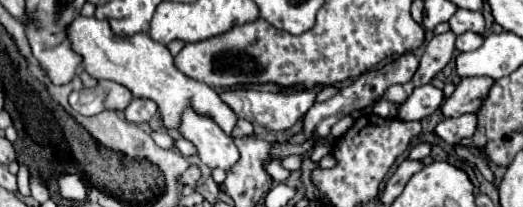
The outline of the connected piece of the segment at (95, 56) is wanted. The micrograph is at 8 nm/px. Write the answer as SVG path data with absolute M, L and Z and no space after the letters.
M77 17L73 25L67 29L67 37L73 43L73 49L81 53L83 63L81 67L95 79L109 79L119 85L125 85L133 97L137 99L151 99L157 103L163 119L165 129L179 129L181 115L185 107L191 107L195 113L211 117L229 137L239 121L235 111L221 101L219 93L215 89L203 89L199 93L199 81L187 77L181 73L175 63L169 49L153 39L149 35L137 33L133 37L119 37L111 31L107 21L99 21L95 17Z

